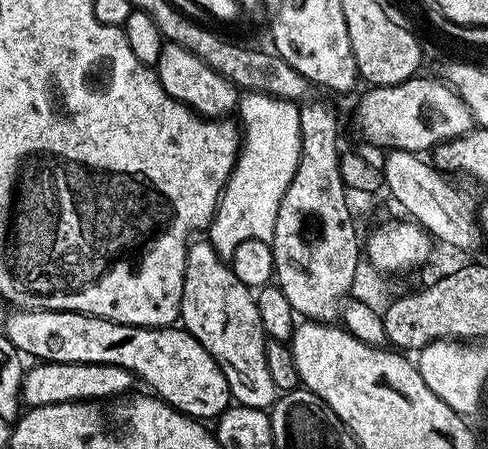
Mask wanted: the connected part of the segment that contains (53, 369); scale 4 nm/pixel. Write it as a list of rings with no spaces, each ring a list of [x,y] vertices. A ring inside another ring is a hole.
[[[36,362],[31,365],[25,371],[24,374],[24,387],[22,389],[22,400],[28,408],[37,408],[38,406],[50,406],[51,404],[74,404],[77,402],[101,402],[100,400],[108,400],[111,396],[113,398],[123,397],[125,394],[133,391],[132,383],[134,383],[134,377],[130,370],[126,370],[122,366],[110,366],[109,364],[79,364],[78,362],[70,362],[69,364],[50,364],[47,362]]]

